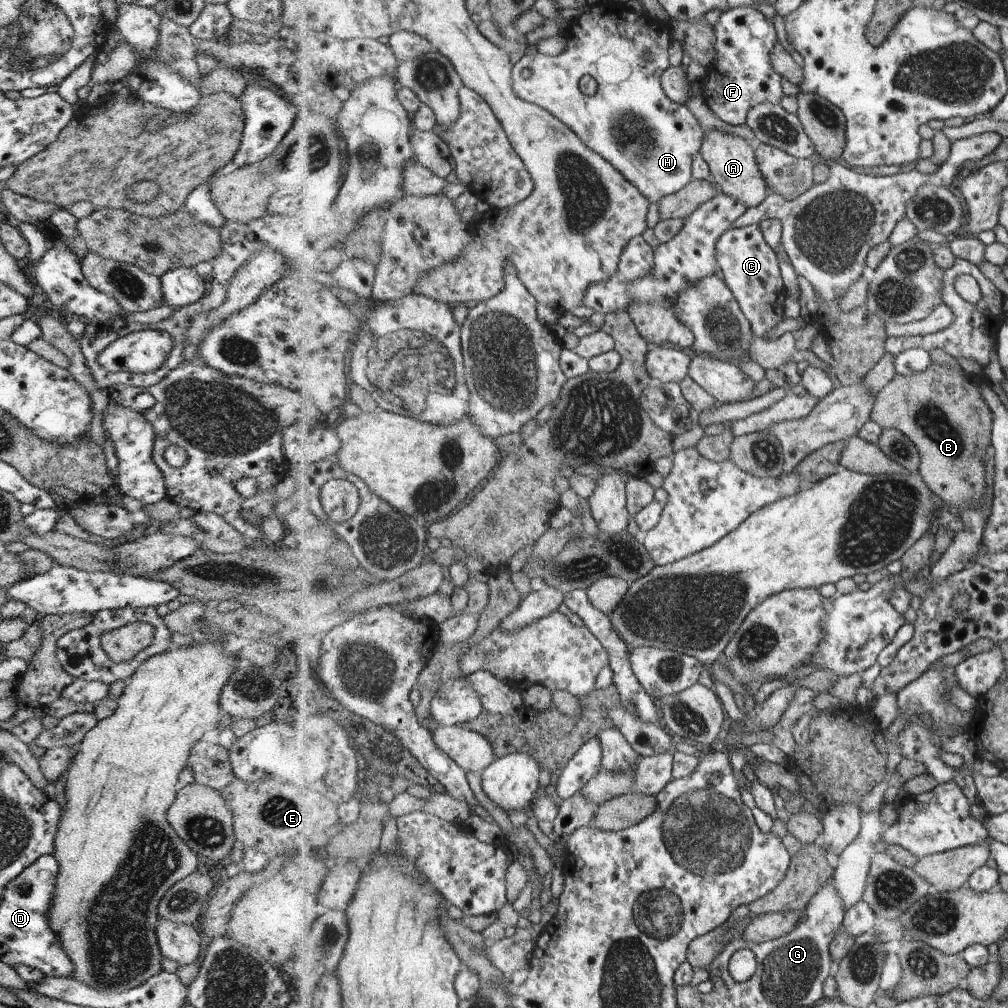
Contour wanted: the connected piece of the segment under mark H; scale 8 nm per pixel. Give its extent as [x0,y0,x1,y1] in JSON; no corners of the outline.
[514,2,705,202]

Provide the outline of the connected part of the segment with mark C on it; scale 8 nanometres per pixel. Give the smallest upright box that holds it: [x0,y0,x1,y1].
[717,223,786,339]

